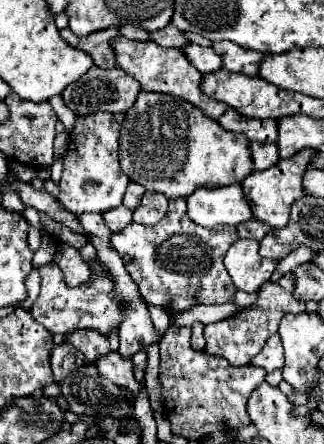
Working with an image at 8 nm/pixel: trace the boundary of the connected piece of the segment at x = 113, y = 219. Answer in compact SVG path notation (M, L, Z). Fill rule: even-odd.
M120 205L116 209L110 209L110 211L104 213L104 223L110 231L120 231L126 225L132 223L132 211L124 209L124 205Z

